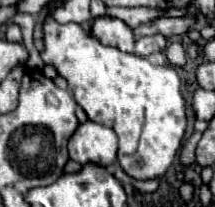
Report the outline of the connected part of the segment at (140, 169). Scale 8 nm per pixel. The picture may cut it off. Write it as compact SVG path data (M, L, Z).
M47 17L43 33L43 63L57 67L59 75L67 79L75 101L91 119L71 135L69 157L81 165L93 161L103 167L117 159L121 169L133 179L163 177L183 147L187 129L187 105L181 95L181 79L164 52L148 57L129 55L117 47L101 45L77 23L59 25L51 17Z

